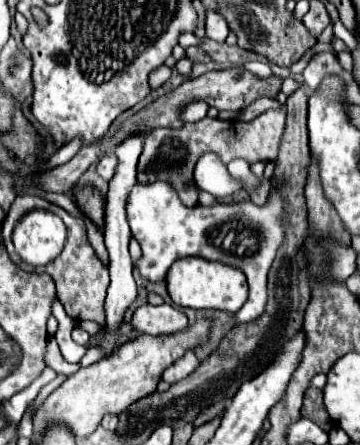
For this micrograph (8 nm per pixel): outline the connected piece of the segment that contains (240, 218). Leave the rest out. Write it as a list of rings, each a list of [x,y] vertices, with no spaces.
[[[155,181],[151,185],[135,185],[127,199],[127,219],[131,235],[141,245],[141,257],[135,265],[139,275],[151,283],[163,283],[171,265],[183,257],[203,257],[209,261],[221,261],[223,265],[237,267],[245,273],[249,283],[249,299],[233,315],[233,325],[243,325],[259,319],[267,305],[267,273],[271,263],[283,245],[283,195],[271,191],[265,205],[253,205],[249,199],[221,203],[215,201],[209,207],[195,205],[185,207],[169,183]]]

